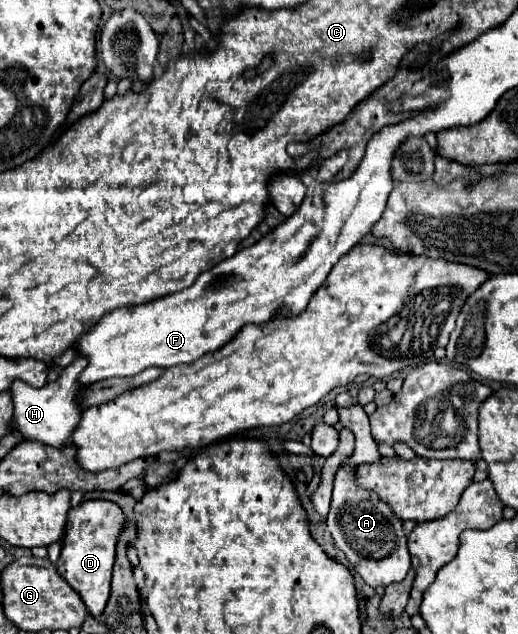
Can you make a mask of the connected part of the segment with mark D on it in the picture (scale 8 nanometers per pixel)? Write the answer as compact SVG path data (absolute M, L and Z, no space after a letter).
M106 499L82 501L78 507L70 509L66 521L66 535L60 559L56 563L58 573L72 585L72 589L82 597L88 611L94 617L100 617L108 597L110 597L110 577L112 565L116 559L118 537L124 531L126 517L124 511Z

